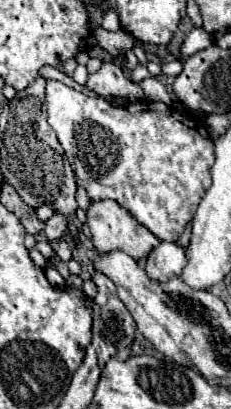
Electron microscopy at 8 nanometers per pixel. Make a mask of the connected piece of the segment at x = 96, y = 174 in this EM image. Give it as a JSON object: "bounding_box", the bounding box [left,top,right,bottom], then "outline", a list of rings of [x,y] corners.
{"bounding_box":[47,81,215,241],"outline":[[[47,81],[47,121],[55,129],[61,147],[75,171],[77,185],[85,187],[89,199],[115,199],[131,211],[155,237],[177,241],[193,217],[195,207],[211,185],[211,167],[215,161],[213,141],[205,127],[177,113],[165,103],[151,103],[151,109],[141,109],[141,115],[129,115],[127,109],[111,107],[105,99],[91,99],[61,81]]]}

